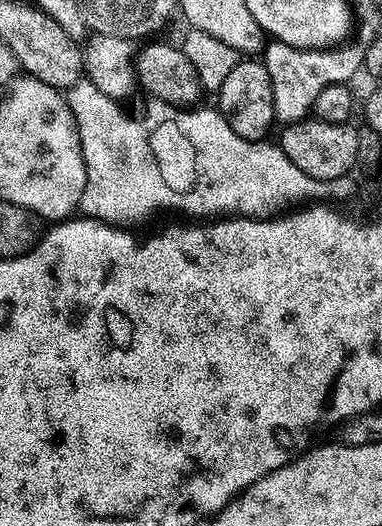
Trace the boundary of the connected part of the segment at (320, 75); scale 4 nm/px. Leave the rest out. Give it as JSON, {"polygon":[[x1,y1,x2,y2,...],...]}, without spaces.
{"polygon":[[272,40,266,46,261,60,266,65,269,71,269,79,273,83,273,111,275,112,276,122,291,125,294,121,304,120,311,113,313,99,317,99,317,94,325,91,325,87,347,85,358,73,361,73,364,46,362,44,351,44,347,43,342,47,332,47,330,49,295,49,292,45,286,45,283,41]]}

